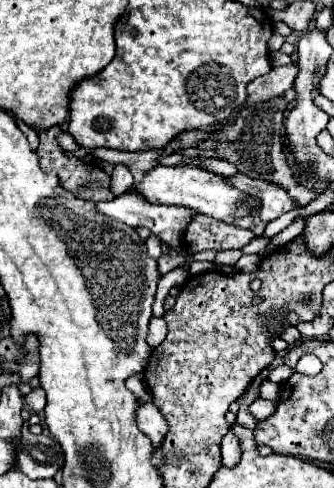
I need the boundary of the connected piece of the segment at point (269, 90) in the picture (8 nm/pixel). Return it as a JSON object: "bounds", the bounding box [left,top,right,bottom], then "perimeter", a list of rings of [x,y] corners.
{"bounds":[247,62,299,104],"perimeter":[[[293,62],[287,66],[275,66],[267,76],[255,78],[247,86],[247,94],[249,94],[247,104],[263,102],[263,100],[269,100],[273,96],[285,94],[293,86],[297,74],[299,74],[299,66]]]}

